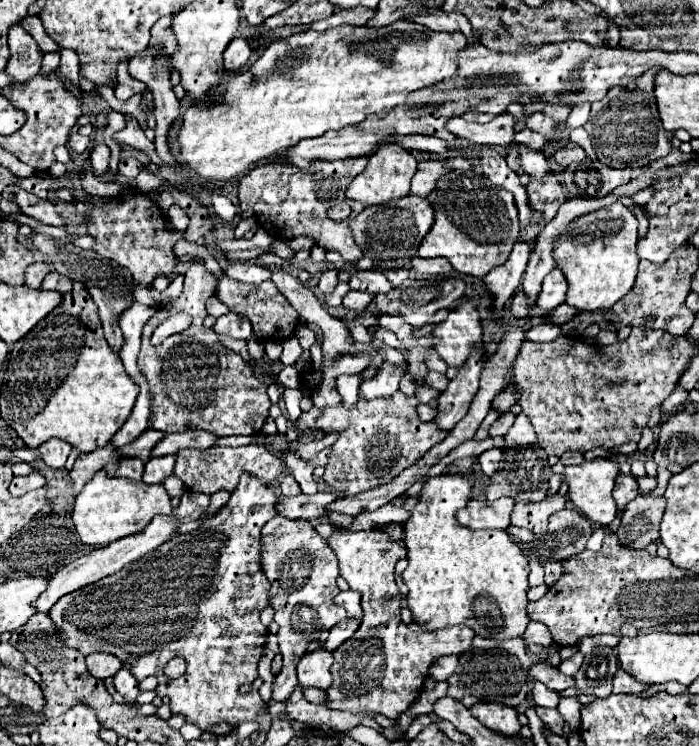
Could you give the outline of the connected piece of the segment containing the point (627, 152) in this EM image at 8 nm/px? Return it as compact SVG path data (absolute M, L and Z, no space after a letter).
M637 77L625 87L611 87L607 95L591 105L589 121L583 125L591 137L597 159L609 167L647 167L657 159L663 159L671 151L673 133L661 127L661 119L653 99L651 77Z

